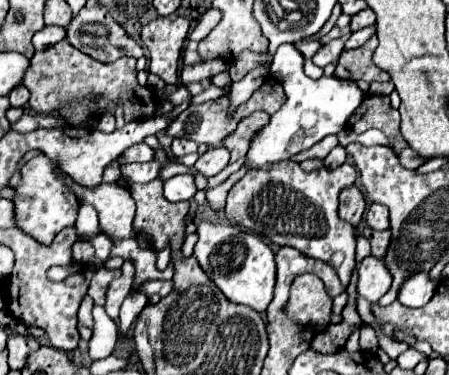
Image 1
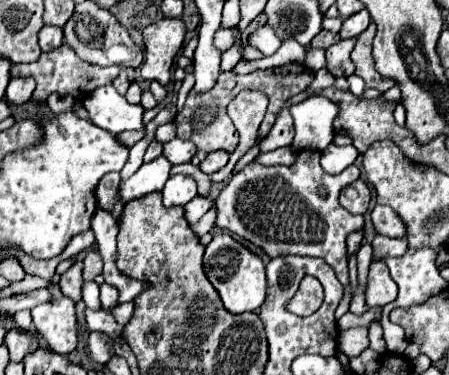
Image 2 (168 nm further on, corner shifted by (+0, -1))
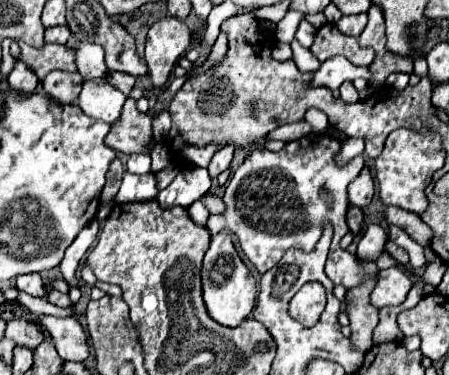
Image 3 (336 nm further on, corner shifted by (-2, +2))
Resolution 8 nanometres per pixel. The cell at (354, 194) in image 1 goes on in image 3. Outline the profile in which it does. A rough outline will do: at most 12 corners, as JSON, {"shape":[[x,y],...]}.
{"shape":[[368,166],[348,186],[352,206],[364,208],[374,196]]}

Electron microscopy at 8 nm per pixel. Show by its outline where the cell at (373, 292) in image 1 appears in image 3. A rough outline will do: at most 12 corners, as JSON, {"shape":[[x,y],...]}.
{"shape":[[400,268],[378,272],[376,308],[402,304],[412,280]]}

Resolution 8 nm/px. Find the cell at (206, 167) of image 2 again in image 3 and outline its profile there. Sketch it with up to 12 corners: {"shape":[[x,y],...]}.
{"shape":[[222,146],[210,160],[208,172],[216,178],[224,172],[234,146]]}

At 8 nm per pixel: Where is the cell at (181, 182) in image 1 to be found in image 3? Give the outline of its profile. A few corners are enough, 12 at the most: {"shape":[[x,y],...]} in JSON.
{"shape":[[188,166],[158,192],[162,208],[188,208],[210,190],[208,170]]}

